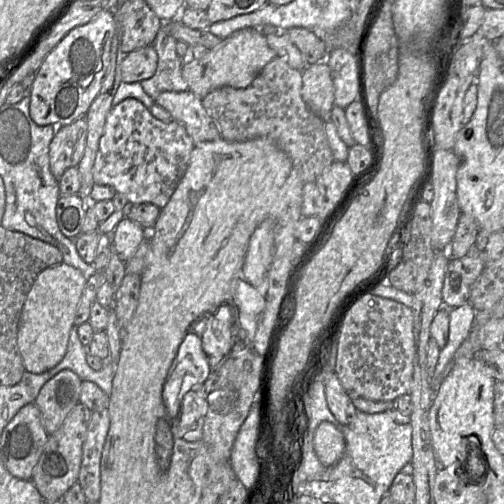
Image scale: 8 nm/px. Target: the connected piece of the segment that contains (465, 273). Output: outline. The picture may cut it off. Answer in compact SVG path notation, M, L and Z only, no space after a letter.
M475 245L462 258L451 258L442 287L443 306L452 309L469 303L471 285L483 269L482 252Z

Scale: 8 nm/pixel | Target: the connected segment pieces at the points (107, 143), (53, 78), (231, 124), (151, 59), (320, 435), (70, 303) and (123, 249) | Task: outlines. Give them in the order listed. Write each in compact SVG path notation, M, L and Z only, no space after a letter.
M124 99L113 106L106 117L104 132L92 167L94 184L112 187L126 197L129 203L152 203L162 209L169 201L188 166L194 143L185 127L178 121L163 122L156 119L139 100Z
M113 10L102 11L90 22L72 29L45 57L30 93L29 113L34 123L59 128L85 117L109 68L111 44L116 33Z
M280 57L270 61L244 89L223 86L209 92L202 104L220 128L221 137L231 142L256 138L268 138L291 159L294 169L303 183L313 182L332 163L334 158L325 132L325 122L314 114L304 102L302 95L302 71L293 69Z
M152 45L128 53L121 63L121 80L136 83L151 78L157 69L158 56Z
M323 421L315 430L314 451L322 465L335 465L345 453L345 438L332 423Z
M64 262L45 268L35 278L21 311L17 335L17 345L26 371L44 373L64 358L86 281L80 270Z
M124 217L116 225L111 234L112 247L118 258L126 263L146 239L149 240L150 230L144 230L132 220Z

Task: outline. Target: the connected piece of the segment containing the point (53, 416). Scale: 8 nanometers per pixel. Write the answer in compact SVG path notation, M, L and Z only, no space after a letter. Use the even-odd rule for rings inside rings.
M64 369L40 389L35 404L42 424L50 435L63 424L69 412L79 403L82 380L72 370Z

